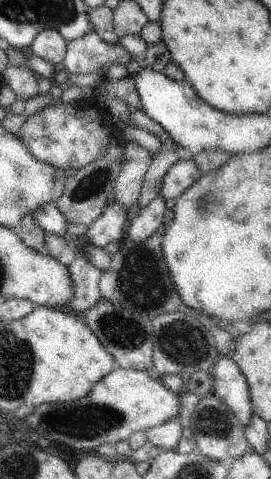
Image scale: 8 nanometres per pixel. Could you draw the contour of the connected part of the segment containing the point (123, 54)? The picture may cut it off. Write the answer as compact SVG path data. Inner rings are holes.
M93 30L75 41L68 41L60 67L68 69L71 74L87 75L93 71L101 72L103 65L110 65L114 60L127 64L133 61L133 55L119 43L116 46L103 41Z

